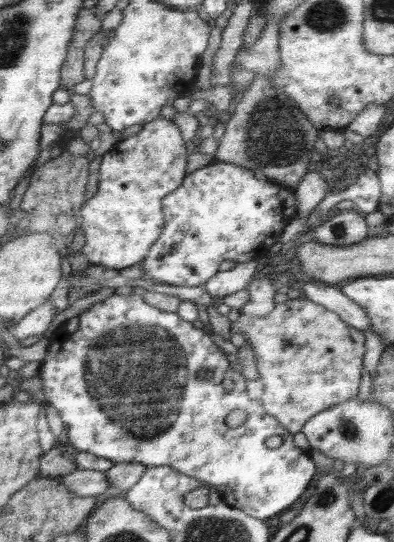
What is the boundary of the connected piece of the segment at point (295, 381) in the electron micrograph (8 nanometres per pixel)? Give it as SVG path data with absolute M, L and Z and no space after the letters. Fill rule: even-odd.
M296 293L285 303L277 303L270 313L263 316L249 316L240 313L238 320L231 324L231 336L234 333L242 333L246 338L246 343L256 357L256 367L259 373L259 379L264 385L264 393L260 397L260 402L264 406L264 411L275 417L290 433L296 434L304 427L304 424L318 412L331 408L333 405L342 404L344 400L351 400L358 395L358 386L360 385L360 373L363 367L363 357L366 351L365 337L362 330L348 325L342 318L323 305L310 301L308 298Z

